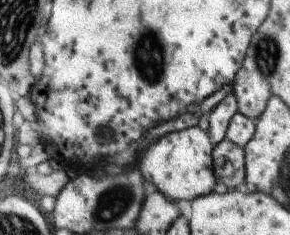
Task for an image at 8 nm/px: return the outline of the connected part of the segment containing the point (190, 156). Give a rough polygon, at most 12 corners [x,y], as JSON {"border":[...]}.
{"border":[[190,127],[139,158],[153,190],[171,200],[215,191],[214,143]]}

